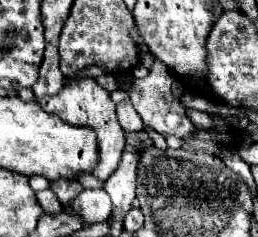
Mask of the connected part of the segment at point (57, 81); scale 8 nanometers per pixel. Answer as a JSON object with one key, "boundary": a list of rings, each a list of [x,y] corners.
{"boundary":[[[46,44],[44,50],[44,62],[40,68],[38,84],[32,86],[32,92],[36,96],[36,102],[42,102],[44,96],[54,96],[62,90],[66,78],[62,76],[58,68],[58,48],[54,44]]]}

